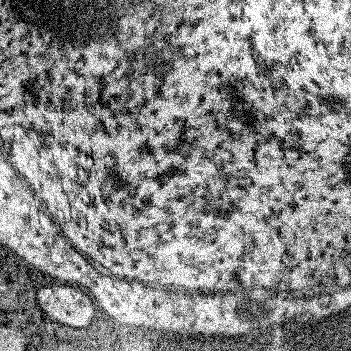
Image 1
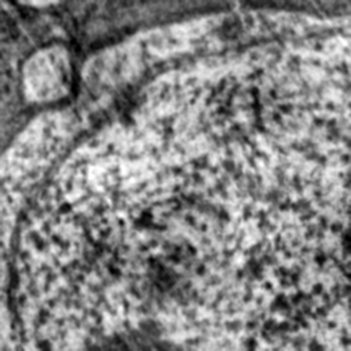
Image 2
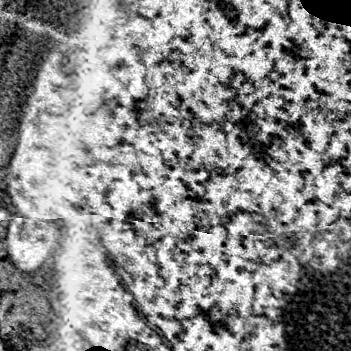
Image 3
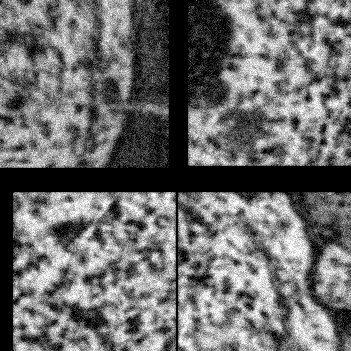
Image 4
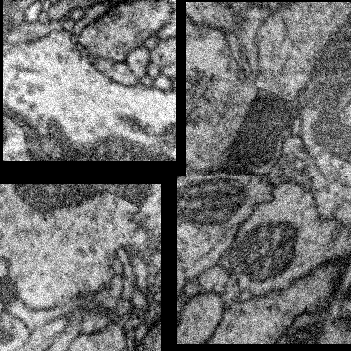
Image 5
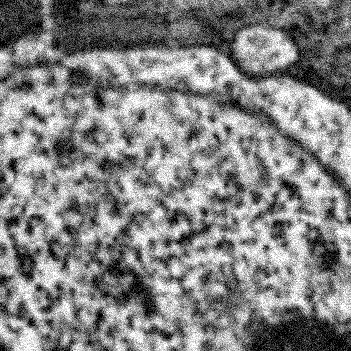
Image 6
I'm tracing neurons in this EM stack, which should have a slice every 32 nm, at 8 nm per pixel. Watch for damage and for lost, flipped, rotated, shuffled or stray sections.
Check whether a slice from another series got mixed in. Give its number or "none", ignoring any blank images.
5

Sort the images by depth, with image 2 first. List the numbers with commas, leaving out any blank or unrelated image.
2, 4, 6, 3, 1

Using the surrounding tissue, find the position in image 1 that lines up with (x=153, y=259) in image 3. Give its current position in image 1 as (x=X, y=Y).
(x=64, y=178)

